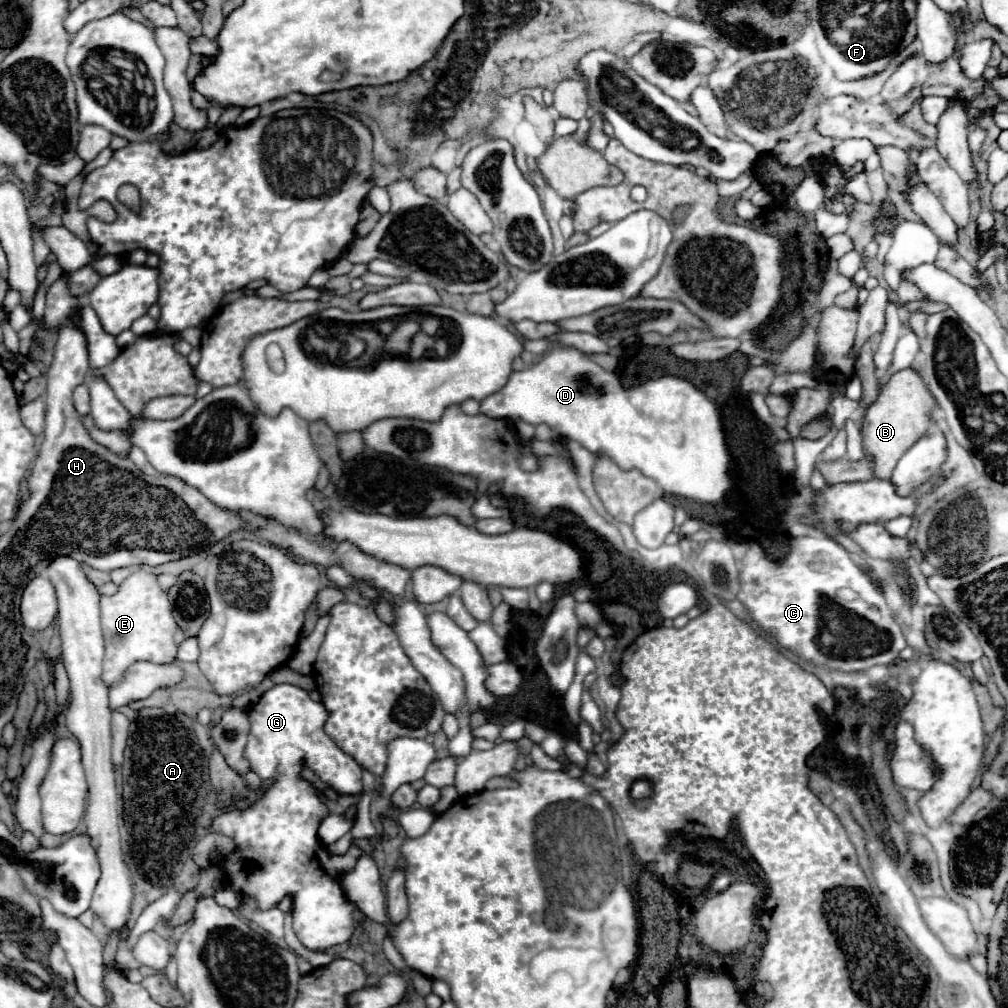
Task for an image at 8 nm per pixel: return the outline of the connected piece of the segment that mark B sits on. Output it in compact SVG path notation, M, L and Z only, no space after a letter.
M911 367L897 371L895 375L891 375L891 379L883 385L877 401L867 409L865 419L863 419L863 449L869 451L869 455L873 455L877 467L873 467L873 471L877 471L875 477L879 479L889 479L897 461L903 457L903 453L917 441L921 439L931 421L933 421L933 409L935 409L935 399L927 389L927 383L923 381L923 377L913 371Z

